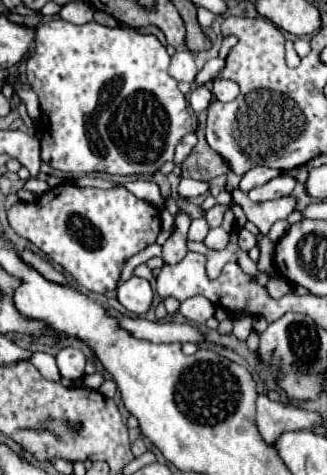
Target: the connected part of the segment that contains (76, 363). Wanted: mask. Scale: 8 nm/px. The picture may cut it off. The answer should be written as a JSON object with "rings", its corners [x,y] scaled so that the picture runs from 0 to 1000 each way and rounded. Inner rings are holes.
{"rings":[[[232,731],[183,735],[177,747],[171,747],[171,764],[177,764],[177,777],[183,777],[190,794],[202,794],[202,798],[257,794],[263,752],[257,752],[257,743],[245,735],[232,735]]]}

